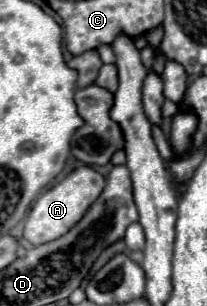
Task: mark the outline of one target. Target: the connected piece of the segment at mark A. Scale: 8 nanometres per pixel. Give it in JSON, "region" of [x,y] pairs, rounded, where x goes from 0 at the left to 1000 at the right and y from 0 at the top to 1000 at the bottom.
{"region":[[[435,542],[367,549],[300,595],[280,595],[242,621],[222,621],[174,654],[174,667],[145,680],[145,699],[116,732],[116,778],[135,791],[155,791],[164,804],[193,804],[213,791],[251,791],[251,784],[309,771],[415,699],[415,686],[444,673],[444,660],[493,634],[502,608],[512,608],[502,575],[483,562],[464,562],[454,549],[435,549]]]}

